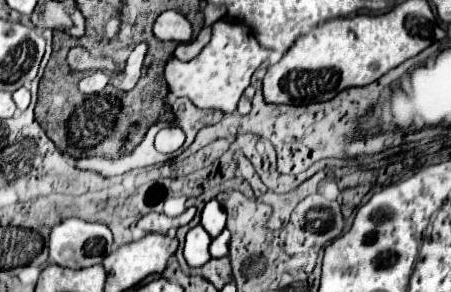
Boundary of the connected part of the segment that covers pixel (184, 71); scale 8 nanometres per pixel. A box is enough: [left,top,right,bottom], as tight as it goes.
[165,21,271,113]

